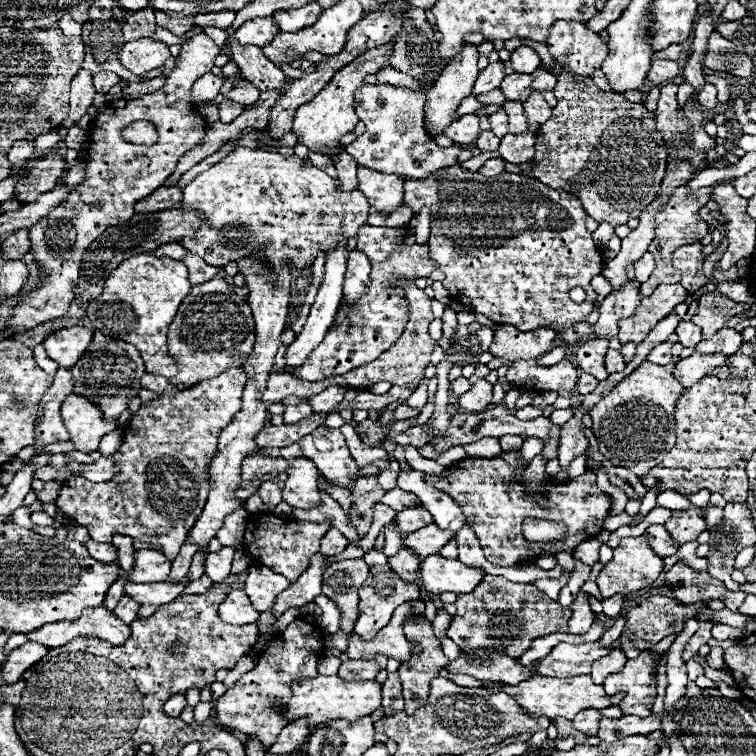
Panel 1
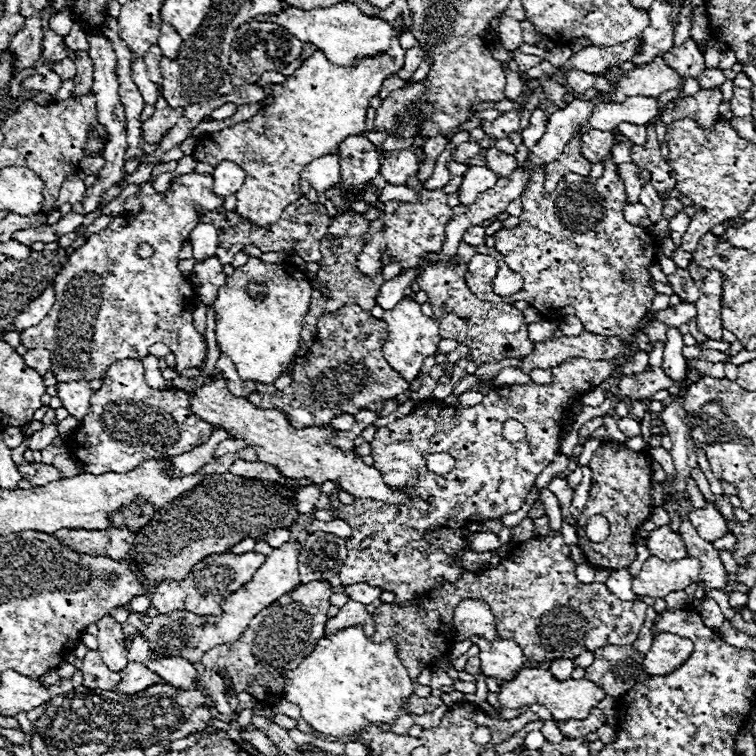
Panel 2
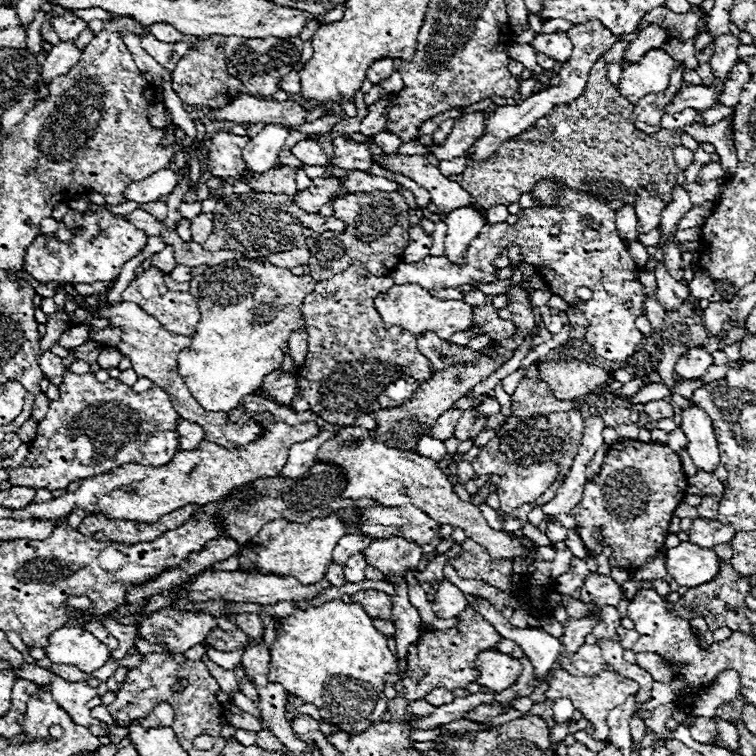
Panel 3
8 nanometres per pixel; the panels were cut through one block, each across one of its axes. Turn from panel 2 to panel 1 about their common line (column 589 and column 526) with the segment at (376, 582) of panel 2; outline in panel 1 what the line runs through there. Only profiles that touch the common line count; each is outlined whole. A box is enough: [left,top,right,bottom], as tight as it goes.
[506,358,578,392]

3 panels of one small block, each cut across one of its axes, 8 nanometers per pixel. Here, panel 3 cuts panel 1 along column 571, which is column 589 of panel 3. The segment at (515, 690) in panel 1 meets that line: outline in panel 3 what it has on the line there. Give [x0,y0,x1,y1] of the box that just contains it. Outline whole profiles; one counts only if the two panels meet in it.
[546,668,638,738]

